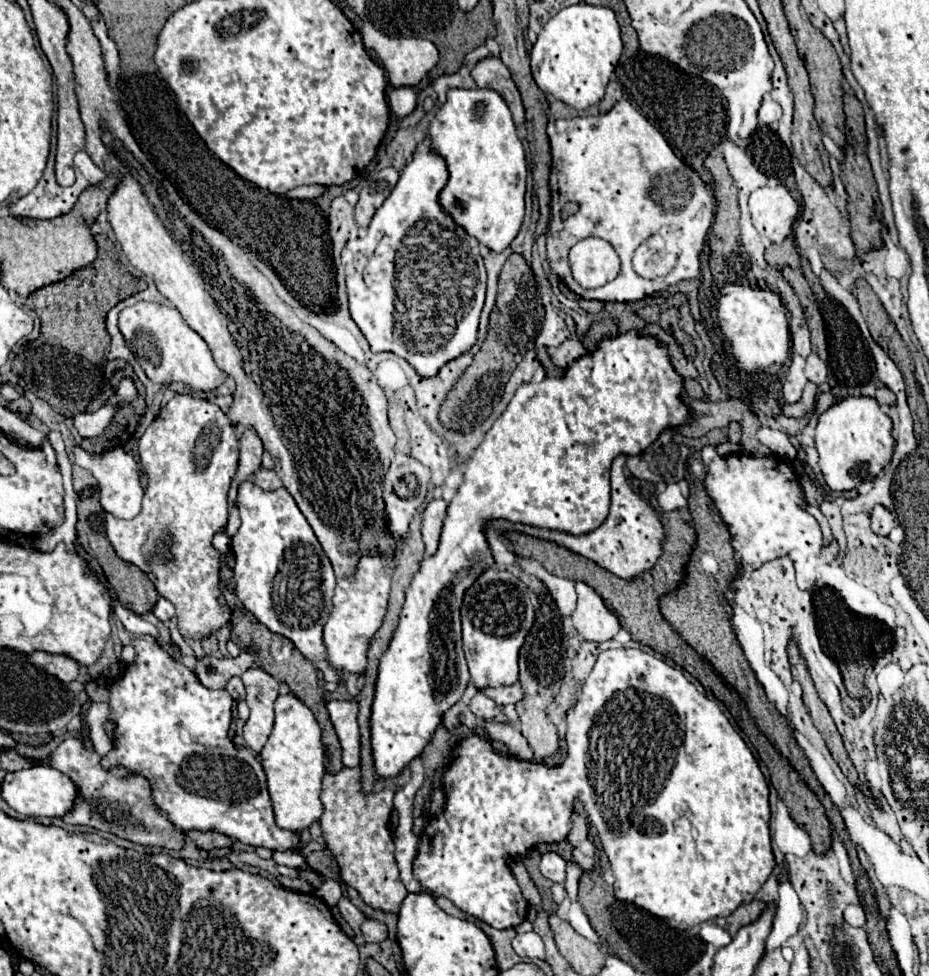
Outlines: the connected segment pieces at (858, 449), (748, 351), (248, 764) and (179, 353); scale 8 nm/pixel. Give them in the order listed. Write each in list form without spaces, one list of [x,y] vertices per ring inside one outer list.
[[[849,396],[821,414],[815,428],[815,446],[819,452],[819,468],[827,486],[837,492],[855,490],[867,478],[877,476],[889,462],[893,454],[891,418],[881,412],[875,398]]]
[[[729,284],[721,288],[715,308],[719,314],[721,332],[727,338],[727,342],[731,342],[733,366],[747,374],[777,374],[783,362],[789,358],[789,326],[779,296],[759,286]]]
[[[135,638],[131,644],[135,648],[135,662],[109,686],[109,722],[115,726],[115,742],[113,750],[101,758],[101,766],[105,770],[125,768],[133,776],[141,774],[147,778],[155,806],[183,832],[211,830],[251,846],[295,850],[299,846],[299,834],[277,828],[261,762],[249,748],[233,744],[227,736],[235,706],[229,692],[205,688],[195,672],[175,662],[155,640]]]
[[[137,302],[135,306],[129,306],[119,314],[119,328],[127,340],[127,346],[131,348],[139,366],[145,370],[151,382],[163,386],[183,382],[191,390],[199,392],[211,392],[225,382],[225,372],[217,368],[205,340],[185,324],[175,308]]]

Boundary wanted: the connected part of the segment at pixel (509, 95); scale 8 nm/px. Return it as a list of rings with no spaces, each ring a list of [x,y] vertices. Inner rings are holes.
[[[489,56],[489,58],[479,60],[475,64],[475,68],[471,70],[471,76],[473,76],[473,80],[477,82],[479,88],[491,88],[491,90],[495,90],[495,92],[499,92],[503,96],[509,110],[513,112],[515,124],[521,124],[525,120],[519,90],[517,90],[513,78],[511,78],[509,68],[501,62],[501,58]]]

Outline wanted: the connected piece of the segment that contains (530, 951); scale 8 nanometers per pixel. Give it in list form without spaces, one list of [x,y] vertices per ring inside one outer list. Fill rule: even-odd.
[[[527,932],[527,934],[517,934],[513,940],[513,950],[521,956],[521,958],[539,958],[545,960],[545,946],[543,940],[539,938],[539,934],[535,932]]]

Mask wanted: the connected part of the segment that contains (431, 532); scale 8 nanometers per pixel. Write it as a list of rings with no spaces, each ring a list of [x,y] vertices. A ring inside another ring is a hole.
[[[443,498],[431,500],[423,512],[423,542],[427,546],[427,556],[433,556],[437,552],[445,512],[447,512],[447,502]]]

